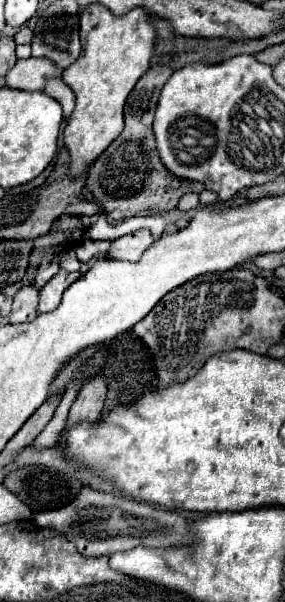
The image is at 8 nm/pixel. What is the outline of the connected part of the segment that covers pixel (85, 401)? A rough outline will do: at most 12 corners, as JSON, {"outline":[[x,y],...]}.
{"outline":[[104,374],[92,376],[78,392],[66,424],[96,420],[106,400]]}

